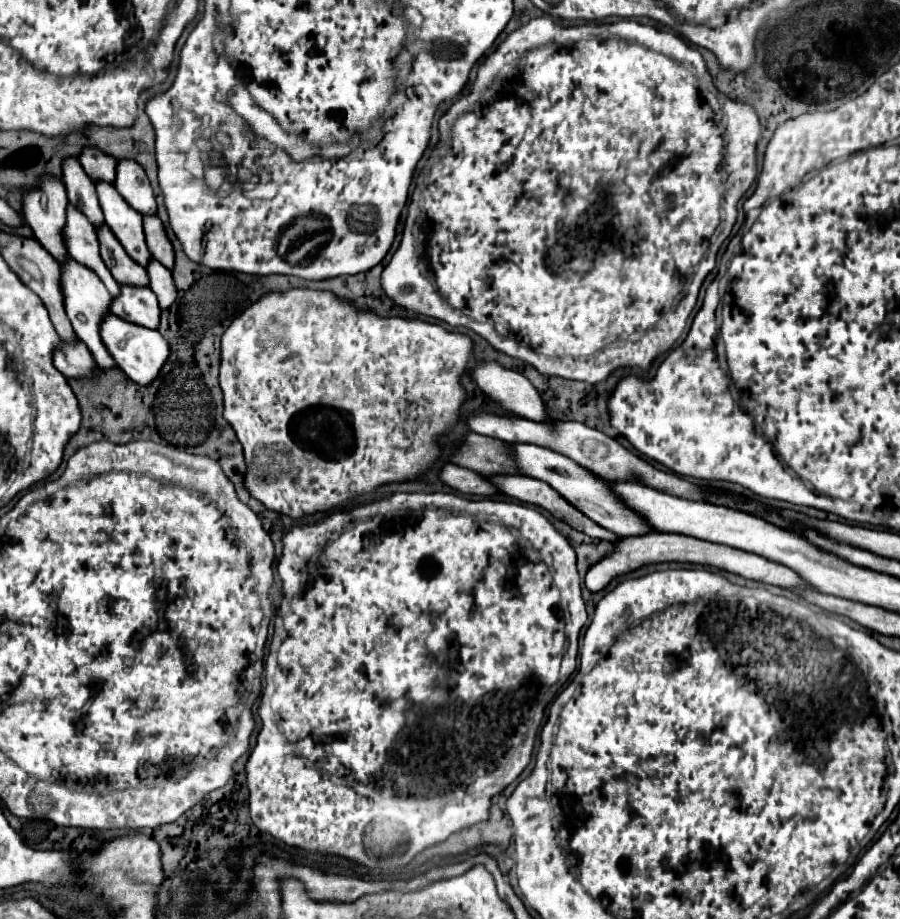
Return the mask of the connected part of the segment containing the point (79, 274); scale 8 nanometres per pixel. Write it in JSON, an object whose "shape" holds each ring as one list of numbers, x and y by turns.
{"shape":[[66,255,66,261,58,261,58,265,60,265,60,293,64,297,66,315,74,327,76,337,86,343,86,347,94,355,94,361,98,367,102,367,102,369,116,367,114,359,110,359,110,353,106,353,106,347,104,347,100,333,98,333,100,319,104,313,108,313,108,305,110,305,112,295,106,291,106,287,102,287,102,281,98,279,98,275,94,275,94,271,90,271,86,265,78,263,70,255]]}

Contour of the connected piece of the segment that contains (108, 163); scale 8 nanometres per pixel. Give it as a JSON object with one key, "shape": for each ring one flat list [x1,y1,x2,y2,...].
{"shape":[[86,147,80,153,80,163,86,169,86,173,90,175,92,181,108,181,114,183,114,167,116,167,116,159,102,153,96,147]]}

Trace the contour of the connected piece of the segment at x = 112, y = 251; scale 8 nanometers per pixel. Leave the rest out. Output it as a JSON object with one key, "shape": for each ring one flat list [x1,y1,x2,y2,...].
{"shape":[[104,223,98,227,98,233,104,235,104,241,100,241,100,257,110,269,112,277,118,283,126,285,146,285,146,269,134,263,134,259,130,259,130,255,122,251,122,245,118,243,118,239,114,239,110,227,106,227]]}

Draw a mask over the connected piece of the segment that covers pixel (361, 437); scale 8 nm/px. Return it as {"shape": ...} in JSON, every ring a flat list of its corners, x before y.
{"shape":[[292,287,288,291,272,291,272,293,266,293,262,295,256,303,252,303,246,311,242,311,232,323,230,327,224,331,222,335,222,361,220,361,220,387,222,387,222,393,224,393,224,419,232,425,238,441,242,443,244,447,244,457,246,457,246,475,244,475,244,487,250,495,254,495,254,499,258,499,266,509,274,511,274,513,280,513,284,517,290,517,292,521,300,521,308,515,314,515,314,513,324,513,324,511,330,511,330,509,336,509,336,507,344,507,350,499,354,499,356,495,366,495,366,493,374,493,378,487,382,485,388,485,388,483,396,483,396,481,412,481,424,473,430,471,430,465,434,461,440,459,440,447,438,447,438,437,452,429,460,421,459,411,462,407,462,403,468,399,466,395,466,389,462,387,460,383,460,373,464,373,466,369,466,363,472,359,472,351,474,351,474,341,464,335,464,333,452,333,452,331,446,331,444,327,440,325,434,325,434,323,428,323,428,321,420,321,420,319,402,319,402,317,380,317,376,315,374,311,370,309,360,309,356,307,356,303,346,303,346,299,338,299,334,293,330,291,320,291,320,289,308,289,308,287]]}

